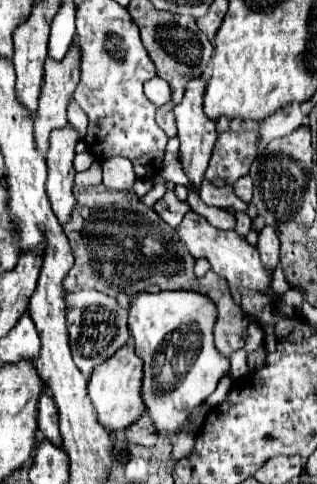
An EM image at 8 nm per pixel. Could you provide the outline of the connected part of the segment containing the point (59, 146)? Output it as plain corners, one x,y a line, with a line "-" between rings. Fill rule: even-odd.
66,125
64,129
54,129
46,153
46,165
48,165
46,193
52,203
52,211
60,223
66,223
66,219
70,219
70,213
74,211
76,203
72,193
76,173
72,167
72,159
76,155
74,147
78,141
80,135
72,125

